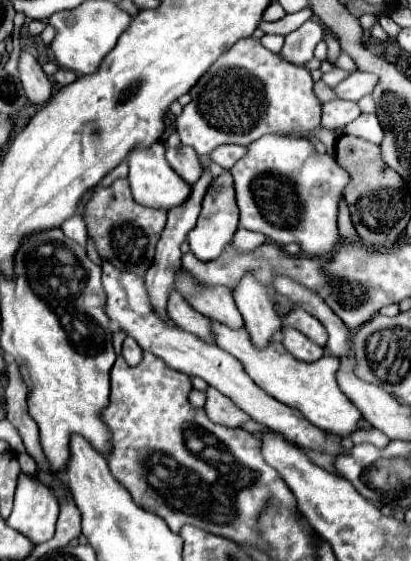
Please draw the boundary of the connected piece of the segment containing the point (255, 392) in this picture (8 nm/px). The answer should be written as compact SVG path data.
M101 259L101 269L103 269L103 287L107 293L107 307L105 313L107 317L119 325L127 335L131 335L143 351L151 351L153 355L161 357L171 369L183 371L189 377L201 377L205 379L211 387L227 395L235 405L239 405L253 421L267 425L269 429L285 435L289 441L299 443L301 447L325 451L329 455L339 455L343 449L337 445L339 437L337 435L327 435L319 427L311 425L299 411L275 401L271 395L267 395L261 387L257 387L251 377L243 371L241 363L229 355L227 351L215 347L213 343L207 343L199 339L197 335L191 335L177 325L171 325L167 319L157 315L151 307L151 301L147 299L147 289L143 287L143 277L131 275L129 271L117 269L109 259Z

